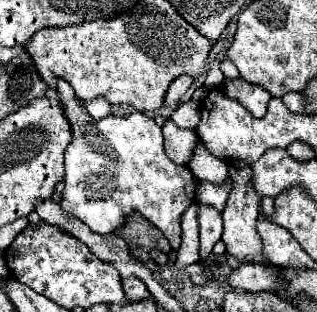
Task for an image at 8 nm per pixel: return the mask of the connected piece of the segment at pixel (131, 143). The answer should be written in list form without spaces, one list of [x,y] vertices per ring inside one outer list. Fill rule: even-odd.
[[[58,81],[56,93],[74,133],[74,141],[66,149],[66,193],[60,201],[62,209],[102,235],[114,233],[126,223],[130,213],[138,211],[164,233],[176,251],[180,247],[180,217],[192,205],[196,185],[192,171],[186,165],[176,165],[164,153],[162,131],[154,119],[136,111],[128,117],[94,121],[66,81]]]

